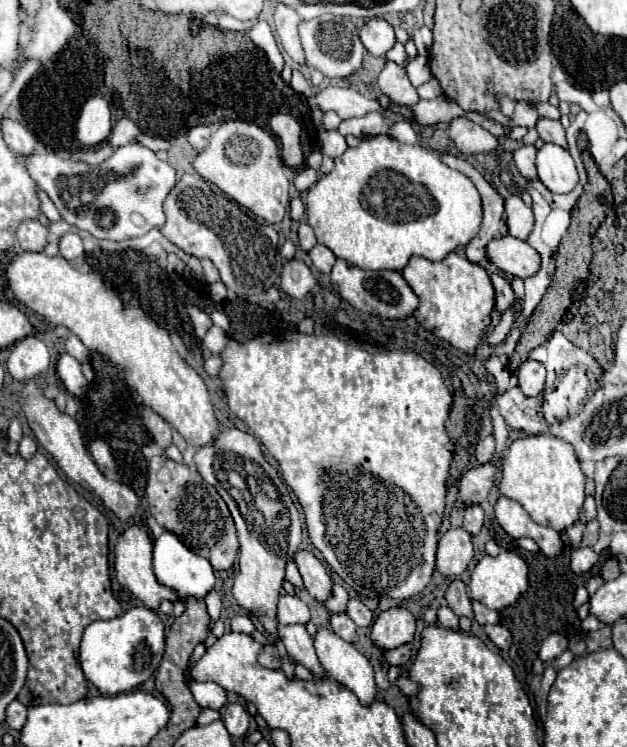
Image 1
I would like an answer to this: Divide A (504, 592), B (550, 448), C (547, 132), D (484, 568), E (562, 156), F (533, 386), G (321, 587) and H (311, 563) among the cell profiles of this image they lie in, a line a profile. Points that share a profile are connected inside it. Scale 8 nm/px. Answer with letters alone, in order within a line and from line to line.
A D
B
C
E
F
G H

